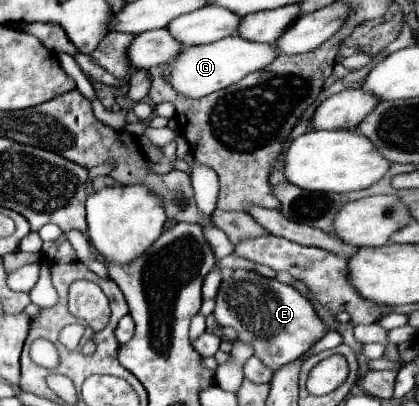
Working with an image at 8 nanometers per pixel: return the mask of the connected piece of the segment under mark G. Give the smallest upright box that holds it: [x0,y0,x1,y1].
[169,35,279,99]

